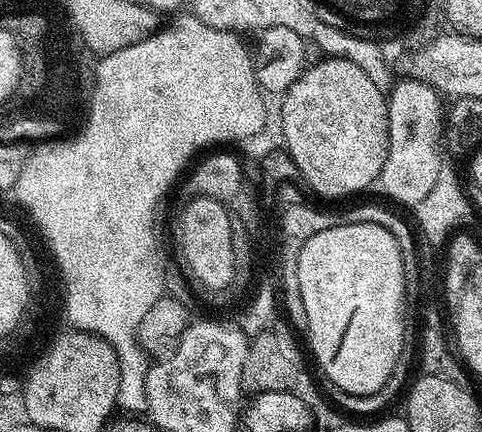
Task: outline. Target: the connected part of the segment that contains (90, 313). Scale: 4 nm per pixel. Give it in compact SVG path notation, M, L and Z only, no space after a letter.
M187 16L174 30L155 32L142 42L135 43L134 46L104 55L100 59L97 68L97 85L94 88L94 96L88 105L87 116L89 123L85 126L85 131L78 136L74 142L59 142L61 140L41 140L31 149L31 160L24 165L24 171L17 186L17 194L21 201L29 206L29 209L36 214L38 222L45 226L46 233L52 238L53 246L56 246L57 257L61 259L61 264L65 270L65 278L68 278L69 289L69 313L72 314L70 327L74 331L93 334L96 338L102 338L117 353L117 363L119 364L119 384L117 385L118 403L123 404L129 412L137 410L146 405L145 381L149 371L150 359L145 359L142 347L139 345L137 333L139 324L143 320L146 312L151 309L157 300L166 293L165 279L166 271L163 268L163 258L157 255L157 234L153 231L153 213L157 210L157 201L169 190L169 185L181 174L181 169L192 163L202 152L208 151L208 146L217 148L220 142L241 142L244 138L253 138L265 126L265 98L260 86L257 84L257 77L253 71L253 56L250 47L245 47L240 42L238 35L231 31L219 31L217 28L208 27L194 16Z

